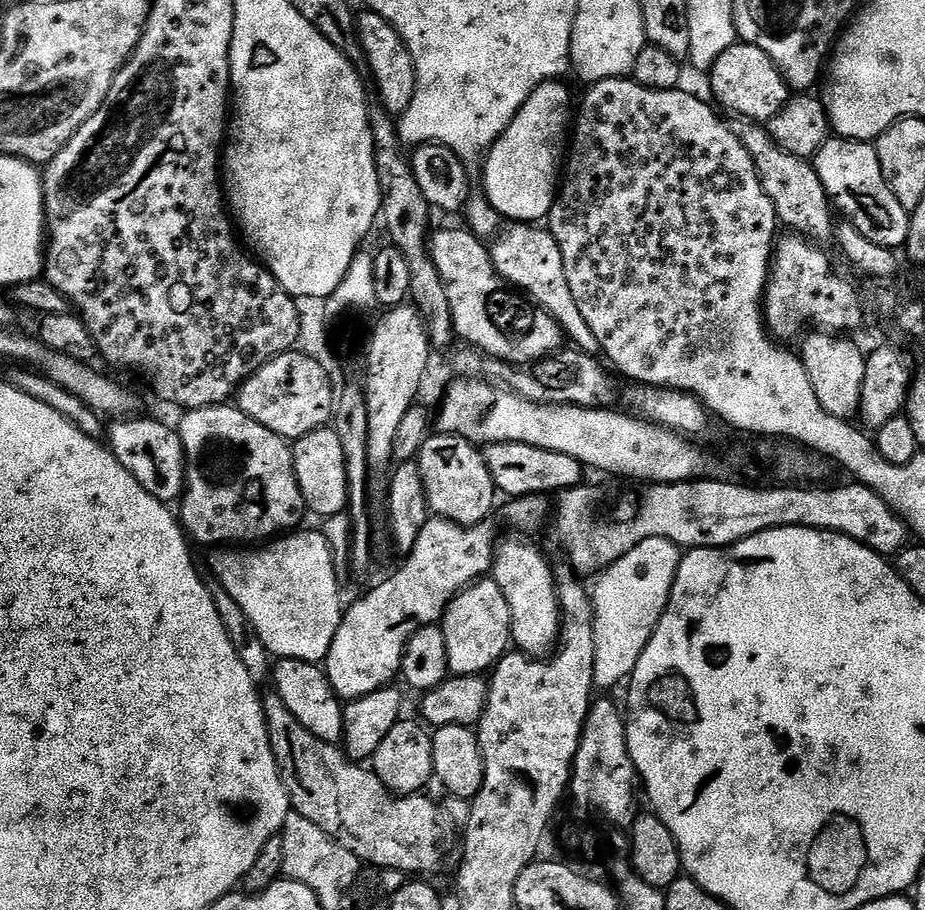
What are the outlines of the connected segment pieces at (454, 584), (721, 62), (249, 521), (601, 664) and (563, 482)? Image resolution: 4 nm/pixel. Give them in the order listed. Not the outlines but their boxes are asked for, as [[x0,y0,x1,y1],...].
[[322,518,498,701],[710,42,790,122],[178,403,306,546],[591,538,682,688],[483,442,586,498]]

